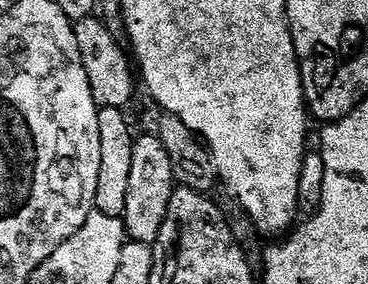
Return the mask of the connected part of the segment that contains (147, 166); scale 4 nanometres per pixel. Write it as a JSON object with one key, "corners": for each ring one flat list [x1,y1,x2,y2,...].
{"corners":[[149,134,141,140,139,137,134,143,134,158,130,166,130,190,126,194,126,206,122,217,125,233,135,243,152,246,161,239,165,231,163,228,166,228,170,198,176,187,170,154,166,154,166,146,162,146,159,136]]}

